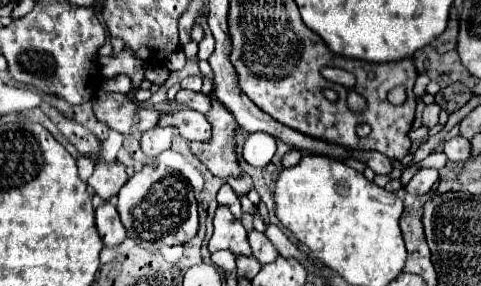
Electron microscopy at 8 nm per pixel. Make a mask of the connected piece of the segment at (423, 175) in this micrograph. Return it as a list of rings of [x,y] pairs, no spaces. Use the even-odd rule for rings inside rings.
[[[421,169],[421,171],[407,183],[407,193],[411,193],[411,195],[429,193],[437,179],[439,179],[437,169]]]

